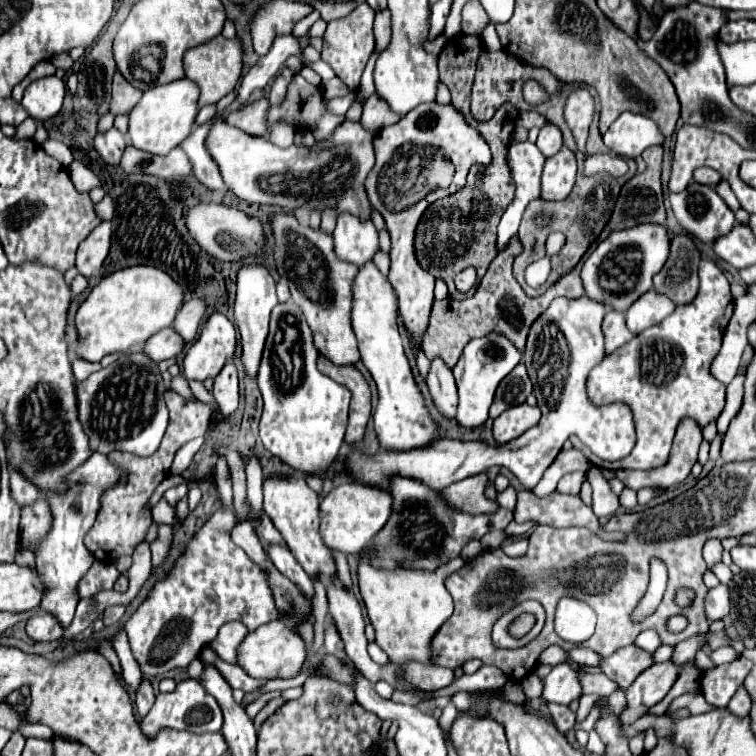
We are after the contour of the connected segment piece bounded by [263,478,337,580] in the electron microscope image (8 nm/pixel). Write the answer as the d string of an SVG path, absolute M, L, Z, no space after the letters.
M267 478L263 484L263 510L273 520L275 528L281 532L285 544L289 546L291 554L303 566L311 580L323 576L327 580L337 576L333 552L321 542L317 534L319 526L319 496L313 492L303 478Z

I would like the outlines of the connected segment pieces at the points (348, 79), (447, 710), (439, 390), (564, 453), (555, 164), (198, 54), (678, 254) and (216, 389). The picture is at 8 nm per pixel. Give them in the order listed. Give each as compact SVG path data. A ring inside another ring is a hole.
M361 4L361 6L357 6L357 10L353 10L353 14L349 14L349 18L331 20L327 30L325 30L325 36L323 36L321 58L331 64L335 74L347 84L347 88L351 92L357 90L359 78L363 74L363 68L365 68L369 56L375 52L373 18L375 18L375 12L371 10L371 6L369 4Z
M449 704L443 709L442 715L439 719L439 725L444 733L445 739L447 738L447 732L450 730L453 721L456 718L457 709L453 704Z
M435 358L431 362L431 370L427 376L427 388L433 398L435 408L447 418L453 420L457 412L457 386L453 382L453 372L441 362L441 358Z
M575 448L573 450L561 450L557 454L557 458L553 460L553 464L545 470L545 474L539 480L539 484L533 488L533 492L537 492L537 494L549 494L549 488L555 488L559 478L563 478L567 473L575 471L586 473L590 466L590 462L579 450L575 450Z
M563 146L555 156L545 160L541 174L541 200L565 200L575 184L575 176L575 154Z
M217 36L211 42L207 42L205 46L197 46L193 50L187 50L185 58L183 58L183 68L185 68L185 78L193 80L201 90L199 106L217 104L223 96L227 96L229 92L235 90L235 86L241 78L241 72L243 72L241 42L239 42L239 38L227 40L223 36Z
M685 232L673 236L669 258L665 266L653 276L655 290L673 298L677 306L689 304L699 290L697 266L699 266L699 250L693 238Z
M229 360L223 370L217 374L213 384L213 396L217 400L217 406L223 414L223 418L231 416L237 410L239 404L239 380L237 380L237 368Z

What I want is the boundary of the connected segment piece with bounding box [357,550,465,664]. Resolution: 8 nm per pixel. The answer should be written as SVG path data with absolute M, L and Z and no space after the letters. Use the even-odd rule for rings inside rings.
M361 552L359 566L357 566L357 580L359 592L363 596L367 616L375 628L375 642L387 652L391 662L409 662L421 660L431 662L429 642L433 634L441 628L441 624L453 614L453 600L447 594L445 579L465 565L461 557L457 557L447 564L437 568L435 572L427 570L413 570L397 566L395 570L389 568L375 568L371 564L369 554Z

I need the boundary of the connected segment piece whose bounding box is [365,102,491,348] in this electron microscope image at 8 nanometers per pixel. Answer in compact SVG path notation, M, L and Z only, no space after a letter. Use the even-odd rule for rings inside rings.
M437 102L421 104L403 116L401 122L381 128L373 138L373 148L375 166L365 178L365 192L371 206L383 214L391 236L389 280L399 296L399 316L403 328L411 336L413 346L421 348L433 306L435 278L421 270L415 260L413 238L417 222L431 202L461 190L469 168L473 164L487 166L491 154L487 142L483 142L477 130L469 128L455 108L441 106Z

